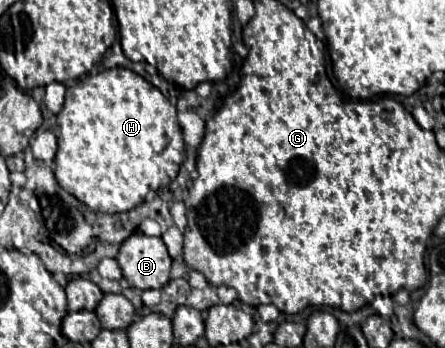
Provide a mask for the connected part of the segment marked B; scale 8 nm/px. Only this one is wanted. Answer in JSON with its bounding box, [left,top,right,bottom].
[116,232,170,290]

